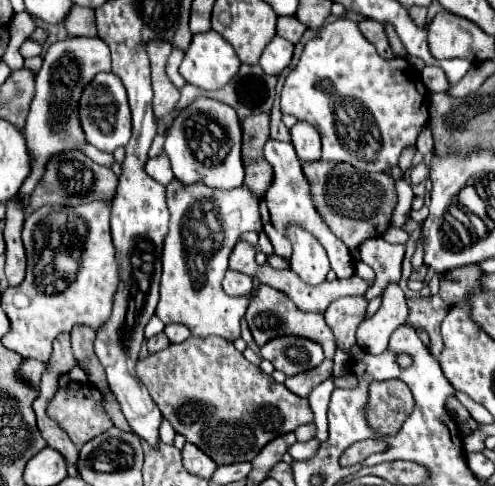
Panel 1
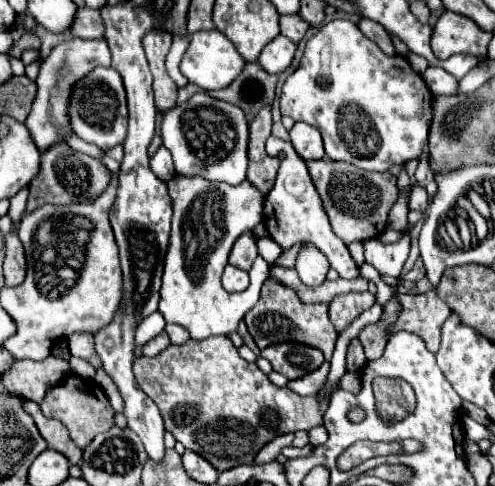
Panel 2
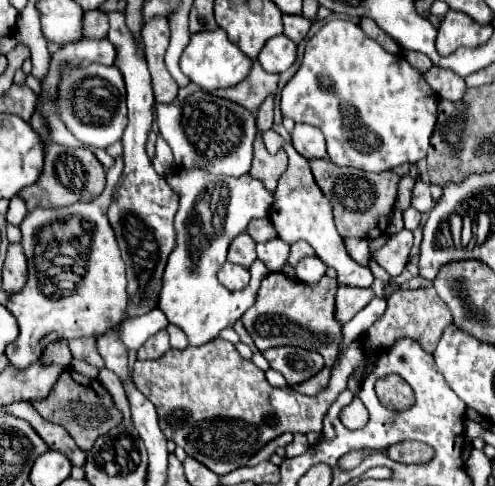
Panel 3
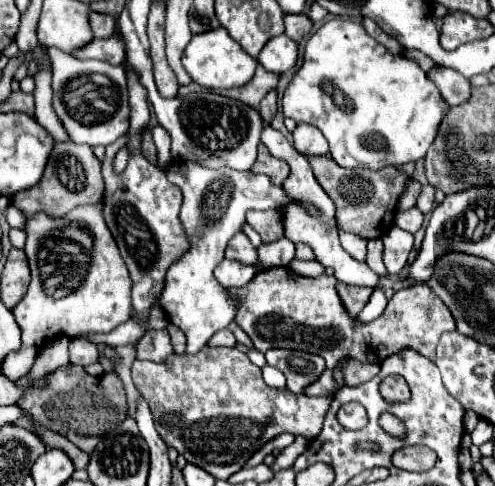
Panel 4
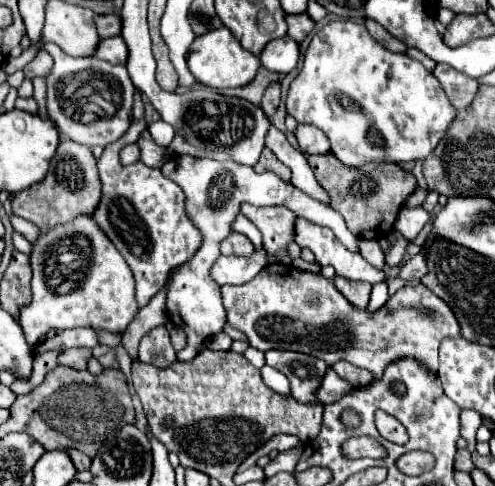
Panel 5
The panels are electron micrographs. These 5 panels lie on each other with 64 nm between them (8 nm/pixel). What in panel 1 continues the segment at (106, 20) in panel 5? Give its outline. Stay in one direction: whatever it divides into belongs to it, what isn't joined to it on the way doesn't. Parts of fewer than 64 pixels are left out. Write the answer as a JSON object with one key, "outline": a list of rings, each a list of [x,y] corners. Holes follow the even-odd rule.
{"outline":[[[74,6],[64,24],[70,36],[96,36],[96,12],[92,8]]]}

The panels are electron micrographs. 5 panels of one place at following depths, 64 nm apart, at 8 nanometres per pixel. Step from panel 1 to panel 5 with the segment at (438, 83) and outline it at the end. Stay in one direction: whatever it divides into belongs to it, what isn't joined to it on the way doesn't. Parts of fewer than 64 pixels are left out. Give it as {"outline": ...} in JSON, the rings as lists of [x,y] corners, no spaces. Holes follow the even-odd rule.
{"outline":[[[438,64],[436,70],[434,70],[434,76],[440,80],[440,84],[444,86],[446,96],[450,98],[450,102],[458,110],[464,110],[472,104],[472,100],[478,92],[478,80],[454,70],[448,64]]]}

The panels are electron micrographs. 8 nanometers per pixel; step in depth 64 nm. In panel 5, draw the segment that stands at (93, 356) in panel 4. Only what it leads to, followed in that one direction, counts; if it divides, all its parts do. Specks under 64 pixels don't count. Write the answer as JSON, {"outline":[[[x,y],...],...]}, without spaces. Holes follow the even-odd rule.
{"outline":[[[72,348],[72,350],[66,350],[66,352],[62,352],[58,356],[58,364],[70,366],[74,370],[84,370],[88,358],[90,358],[90,350],[88,348]]]}

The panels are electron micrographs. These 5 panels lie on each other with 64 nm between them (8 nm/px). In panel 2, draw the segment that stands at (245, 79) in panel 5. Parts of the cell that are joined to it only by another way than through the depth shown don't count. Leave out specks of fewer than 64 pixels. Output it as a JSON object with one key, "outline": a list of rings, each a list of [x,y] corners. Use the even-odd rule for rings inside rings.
{"outline":[[[208,30],[208,32],[190,34],[190,46],[182,58],[180,70],[188,78],[188,82],[210,92],[210,90],[220,90],[232,84],[242,74],[244,66],[246,66],[246,60],[238,54],[232,42],[220,30]]]}

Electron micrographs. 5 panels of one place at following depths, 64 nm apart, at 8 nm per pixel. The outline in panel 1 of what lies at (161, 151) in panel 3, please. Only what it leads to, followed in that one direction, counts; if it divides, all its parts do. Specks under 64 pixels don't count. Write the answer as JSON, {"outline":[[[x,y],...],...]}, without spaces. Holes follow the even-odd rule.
{"outline":[[[166,152],[158,154],[156,158],[150,158],[148,164],[146,164],[146,172],[148,172],[154,180],[158,180],[160,184],[164,184],[164,186],[174,178],[172,168],[170,168],[170,160],[168,160]]]}

